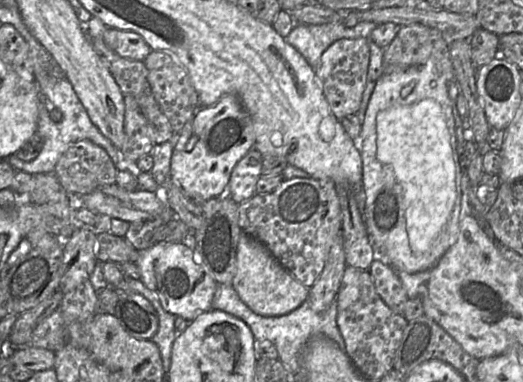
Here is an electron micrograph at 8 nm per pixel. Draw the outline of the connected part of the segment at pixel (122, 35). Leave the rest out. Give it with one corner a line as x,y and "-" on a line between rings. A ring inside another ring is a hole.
108,27
103,35
107,46
122,58
143,61
150,47
137,33

